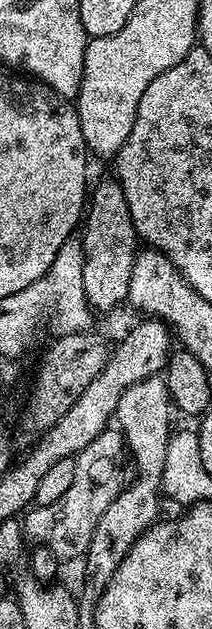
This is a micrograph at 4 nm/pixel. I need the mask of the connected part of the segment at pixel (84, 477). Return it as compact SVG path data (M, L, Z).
M115 427L103 429L101 435L97 435L97 439L93 439L93 443L89 443L89 447L82 449L74 458L73 483L69 483L69 491L65 491L65 495L52 505L35 505L26 510L21 521L26 540L49 547L61 563L67 563L74 557L82 558L90 547L98 520L112 500L110 496L95 497L95 489L110 487L123 455L125 457L125 442L120 430Z

